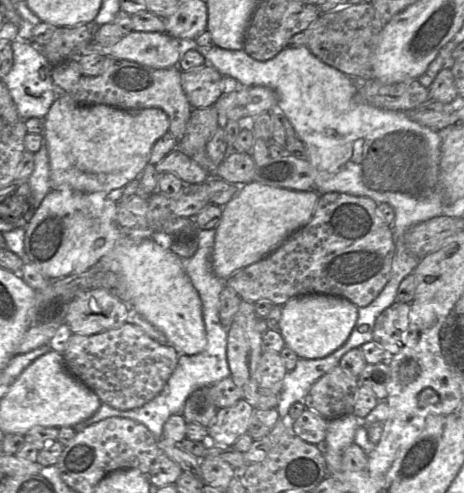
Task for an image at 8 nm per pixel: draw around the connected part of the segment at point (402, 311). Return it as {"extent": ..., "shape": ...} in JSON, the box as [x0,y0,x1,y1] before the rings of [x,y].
{"extent":[373,302,410,356],"shape":[[[395,302],[377,317],[373,339],[389,356],[402,347],[402,337],[409,327],[410,304]]]}

